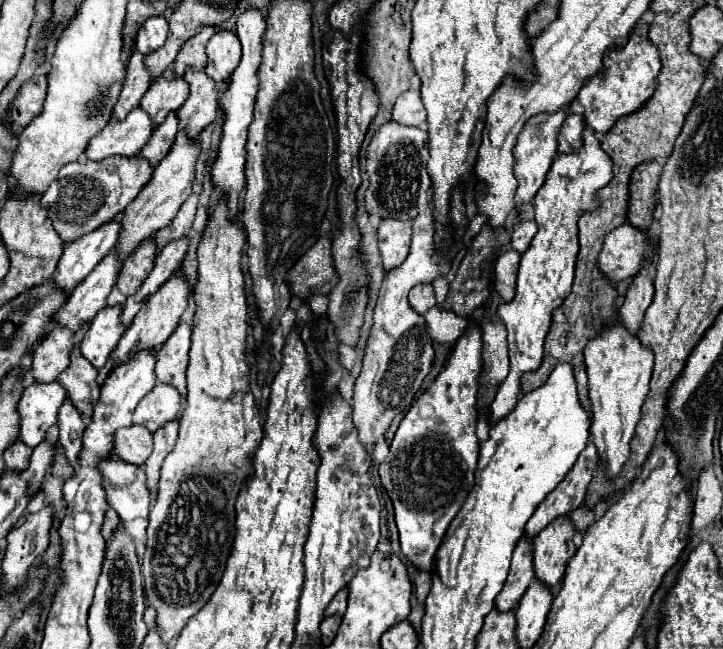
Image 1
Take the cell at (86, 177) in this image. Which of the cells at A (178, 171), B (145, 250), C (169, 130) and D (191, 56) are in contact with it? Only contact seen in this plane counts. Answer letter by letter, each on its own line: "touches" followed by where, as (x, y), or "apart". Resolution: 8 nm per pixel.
A: touches (137, 193)
B: apart
C: touches (146, 160)
D: apart

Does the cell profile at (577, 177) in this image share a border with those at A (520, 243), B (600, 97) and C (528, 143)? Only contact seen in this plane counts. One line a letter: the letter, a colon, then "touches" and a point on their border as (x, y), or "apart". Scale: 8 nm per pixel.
A: touches (532, 238)
B: touches (591, 128)
C: touches (546, 175)

